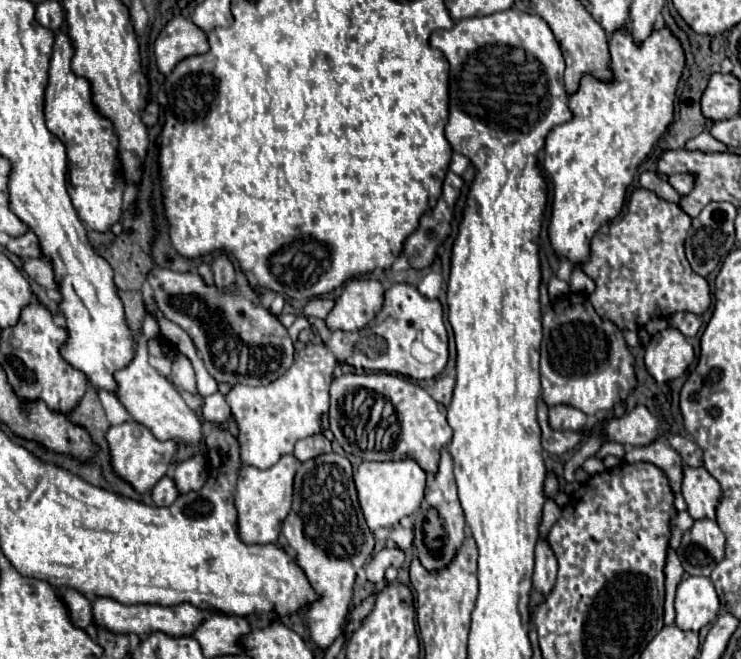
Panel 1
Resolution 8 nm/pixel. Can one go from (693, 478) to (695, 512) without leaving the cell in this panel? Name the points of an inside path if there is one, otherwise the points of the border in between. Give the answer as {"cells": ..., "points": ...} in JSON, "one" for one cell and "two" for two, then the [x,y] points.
{"cells":"one","points":[[688,491]]}

